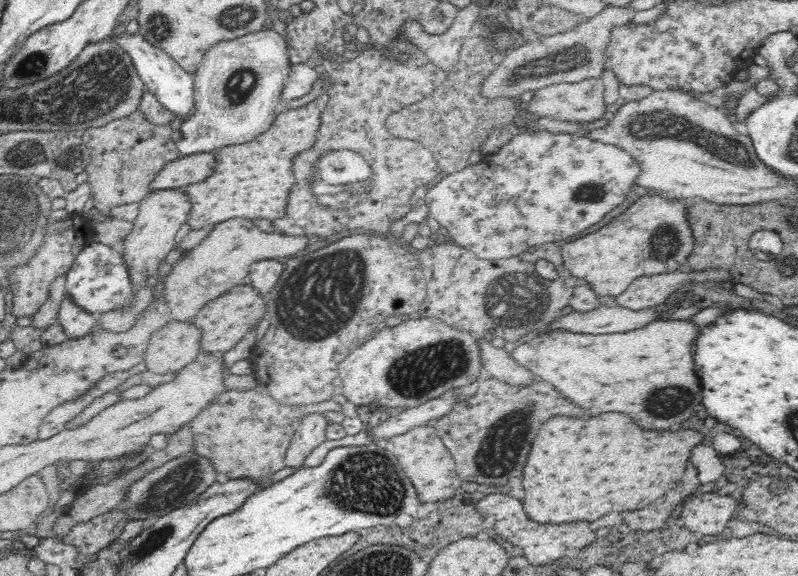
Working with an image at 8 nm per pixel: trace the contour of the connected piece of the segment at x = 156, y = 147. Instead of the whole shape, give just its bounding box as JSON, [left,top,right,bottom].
[81,108,180,218]

